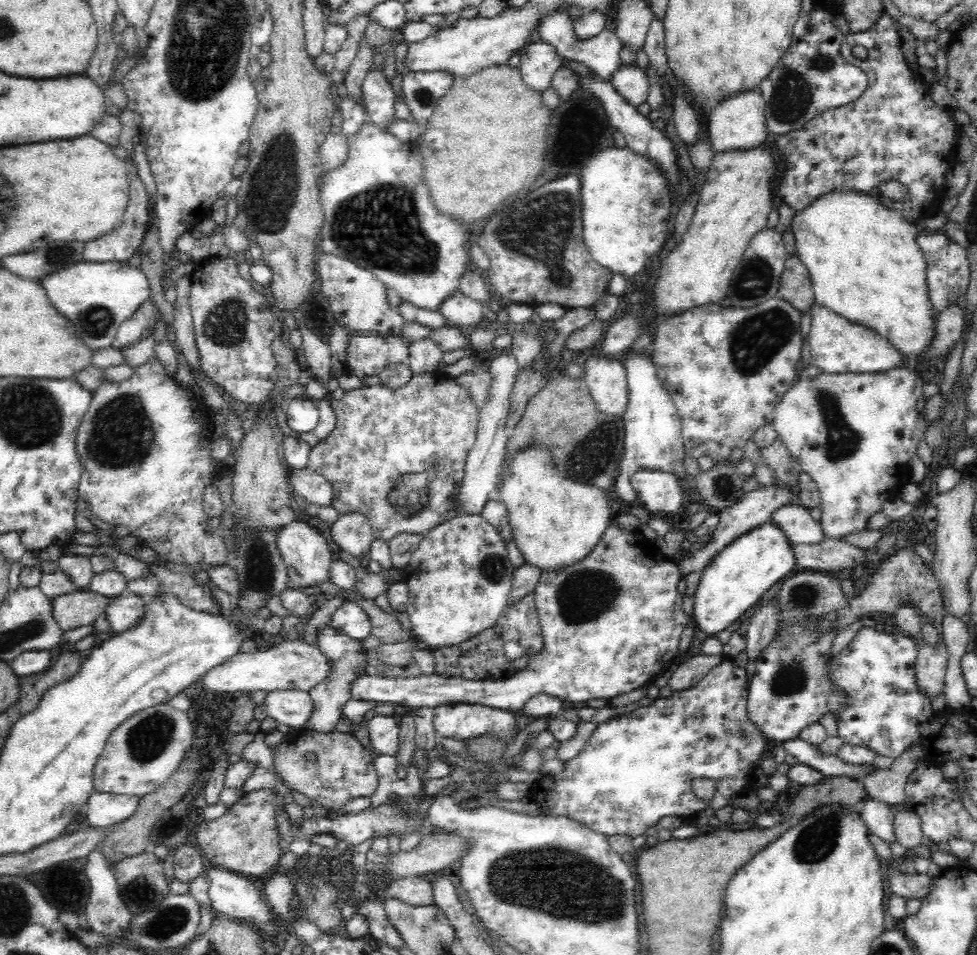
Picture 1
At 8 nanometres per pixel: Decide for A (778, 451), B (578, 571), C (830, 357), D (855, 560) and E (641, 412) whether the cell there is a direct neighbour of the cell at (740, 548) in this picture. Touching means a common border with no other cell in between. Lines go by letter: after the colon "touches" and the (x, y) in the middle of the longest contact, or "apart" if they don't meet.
A: apart
B: touches (731, 541)
C: apart
D: touches (791, 550)
E: apart

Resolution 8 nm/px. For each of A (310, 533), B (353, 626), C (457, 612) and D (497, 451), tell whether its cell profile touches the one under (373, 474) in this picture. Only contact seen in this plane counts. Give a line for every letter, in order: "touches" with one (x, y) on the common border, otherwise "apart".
A: apart
B: apart
C: touches (441, 523)
D: touches (465, 465)

